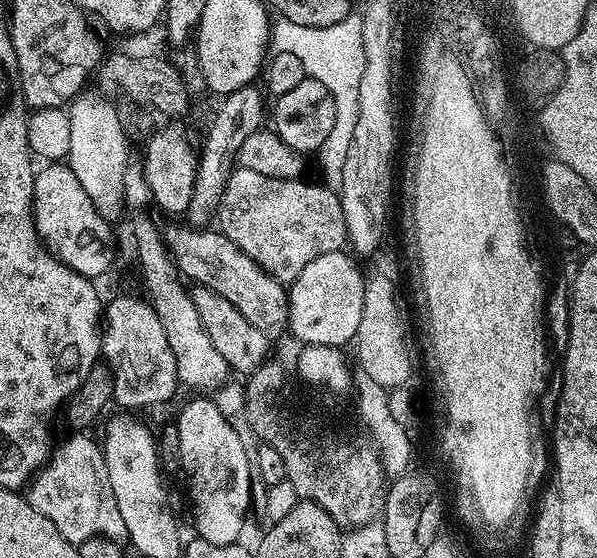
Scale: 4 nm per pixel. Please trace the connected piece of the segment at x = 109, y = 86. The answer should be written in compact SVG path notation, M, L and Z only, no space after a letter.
M113 54L102 61L95 74L95 82L101 85L100 93L105 96L118 94L121 100L128 100L141 108L152 108L158 114L185 114L189 110L189 90L185 87L185 82L181 79L181 74L165 58L160 58L157 54L141 54L138 58L132 58L129 54Z

